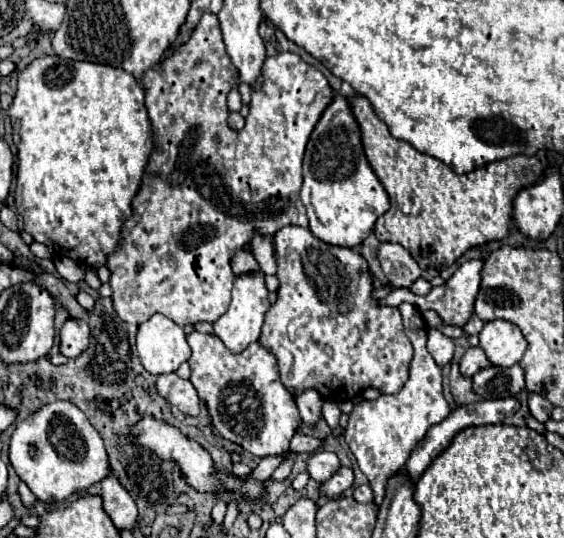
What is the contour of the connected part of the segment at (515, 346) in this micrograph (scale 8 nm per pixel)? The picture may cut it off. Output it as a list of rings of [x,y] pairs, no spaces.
[[[494,319],[486,323],[478,337],[480,347],[484,349],[490,363],[498,367],[516,365],[522,359],[528,345],[522,331],[514,323],[504,319]]]

